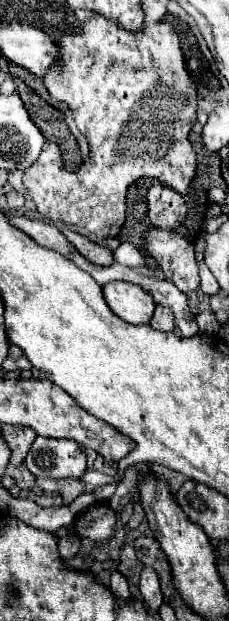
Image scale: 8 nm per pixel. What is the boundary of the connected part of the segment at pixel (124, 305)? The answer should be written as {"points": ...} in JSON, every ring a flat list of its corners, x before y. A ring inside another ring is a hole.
{"points":[[110,282,104,286,104,298,110,310,128,324,148,324,156,302,140,286,130,282]]}

